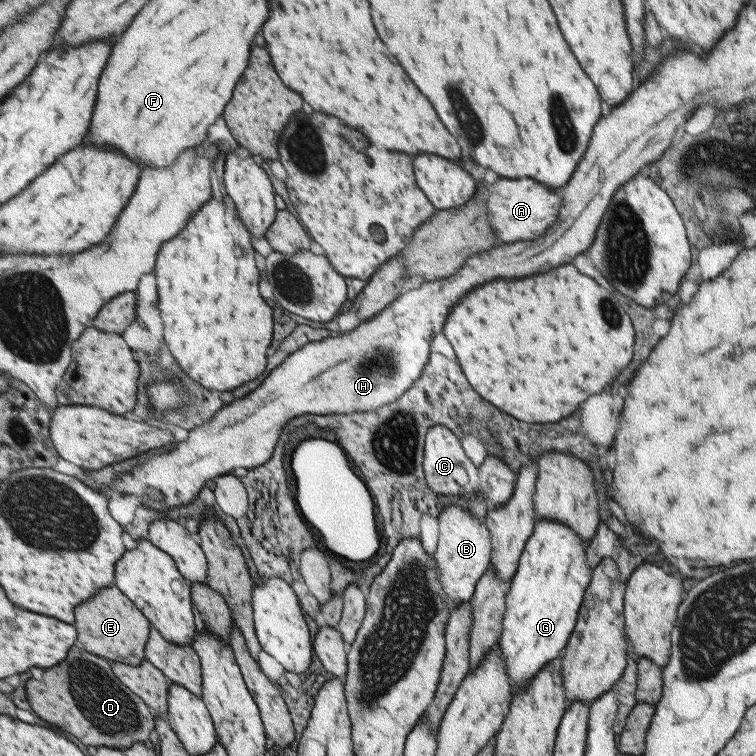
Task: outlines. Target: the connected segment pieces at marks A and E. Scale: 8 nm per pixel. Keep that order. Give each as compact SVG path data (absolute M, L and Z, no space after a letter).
M498 178L497 182L481 187L487 188L489 192L486 211L489 214L489 224L496 234L497 242L533 240L533 238L541 237L557 221L558 212L562 208L559 189L550 189L535 182L532 178Z
M118 586L105 588L105 590L101 590L95 598L91 598L91 600L85 602L85 604L81 604L81 606L77 608L77 622L75 622L75 626L77 626L77 630L81 630L81 634L79 634L79 642L83 642L83 644L85 644L85 650L89 650L89 652L93 652L93 654L101 654L101 657L109 659L112 662L129 663L131 666L139 666L146 659L146 646L148 645L150 634L152 633L152 622L133 602L133 599L130 599Z

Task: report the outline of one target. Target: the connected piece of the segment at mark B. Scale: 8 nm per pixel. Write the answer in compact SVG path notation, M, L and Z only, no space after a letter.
M447 505L437 516L437 546L435 552L431 555L436 560L438 566L438 577L445 594L448 596L447 602L451 606L458 606L465 601L469 601L474 591L477 580L484 575L486 570L490 568L491 545L489 532L485 528L484 519L478 519L472 515L467 509L457 505Z

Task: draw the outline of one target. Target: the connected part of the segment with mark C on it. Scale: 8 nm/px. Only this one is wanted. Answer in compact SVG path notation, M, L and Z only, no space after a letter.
M435 425L425 434L424 459L421 466L424 470L424 481L434 493L451 495L454 498L457 495L469 496L478 493L484 496L484 505L492 508L508 501L507 498L514 492L517 474L509 470L501 459L488 456L476 469L465 457L459 437L453 435L451 430L445 426Z

